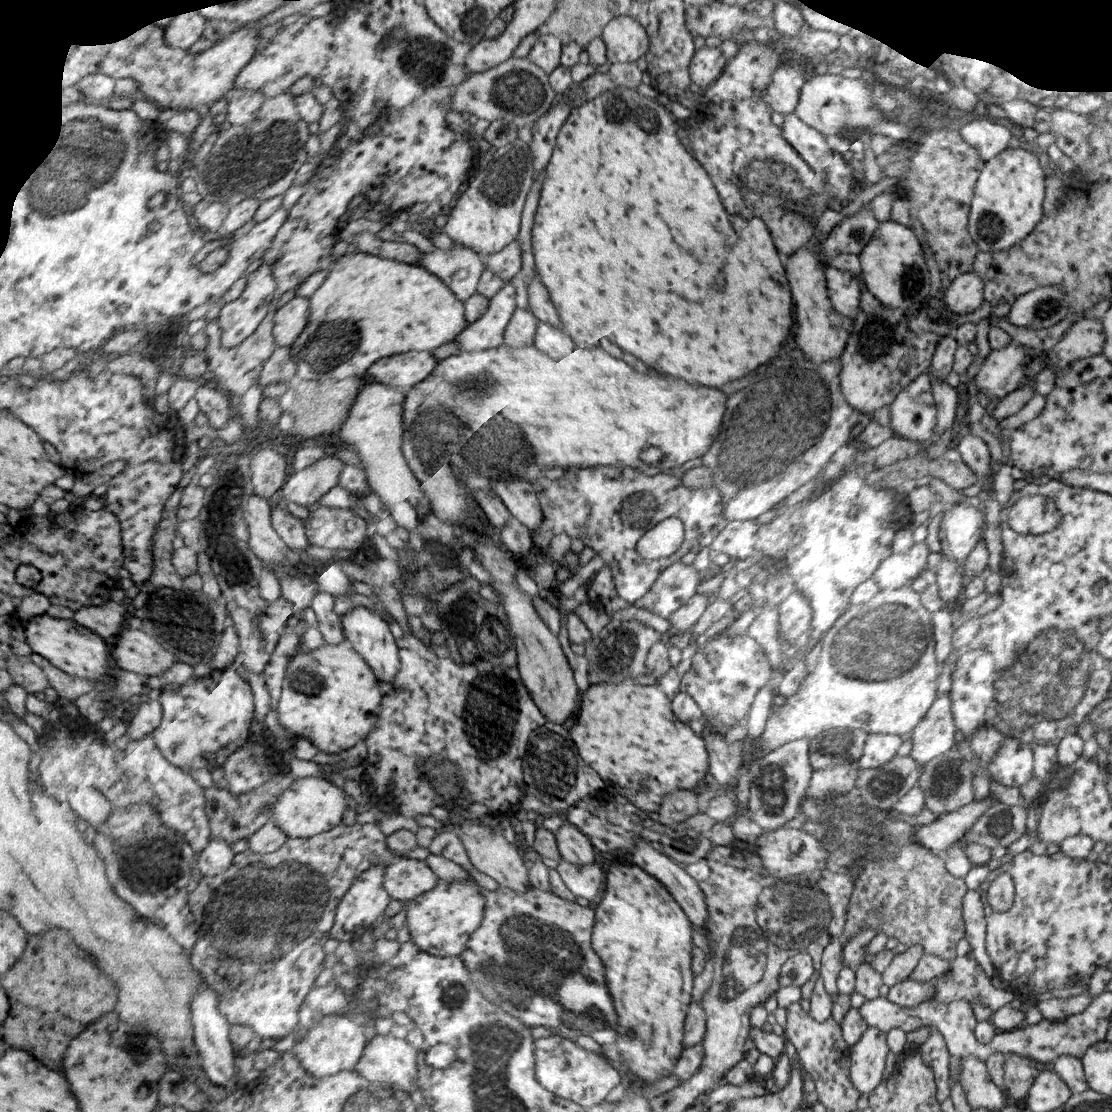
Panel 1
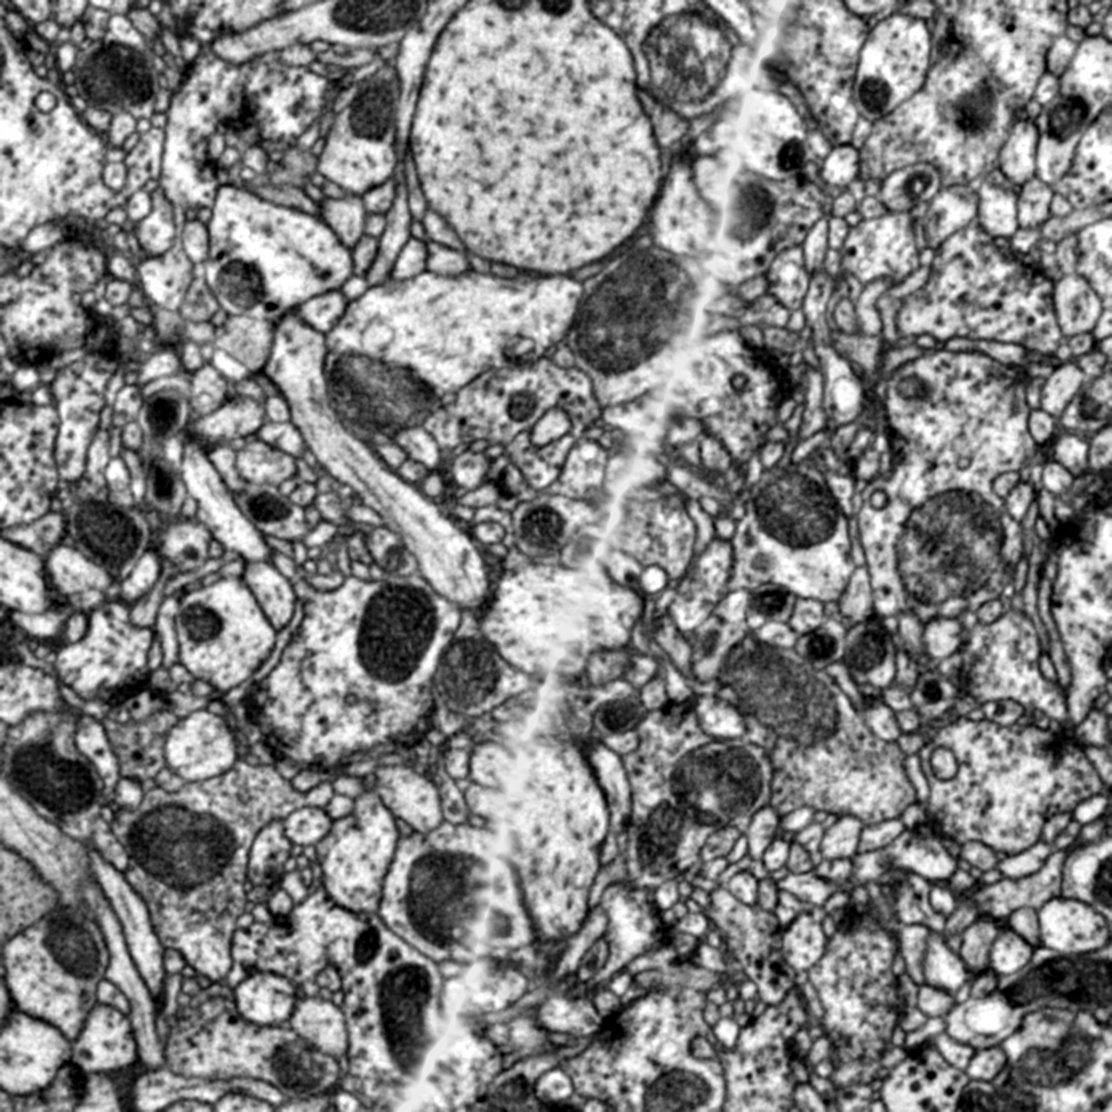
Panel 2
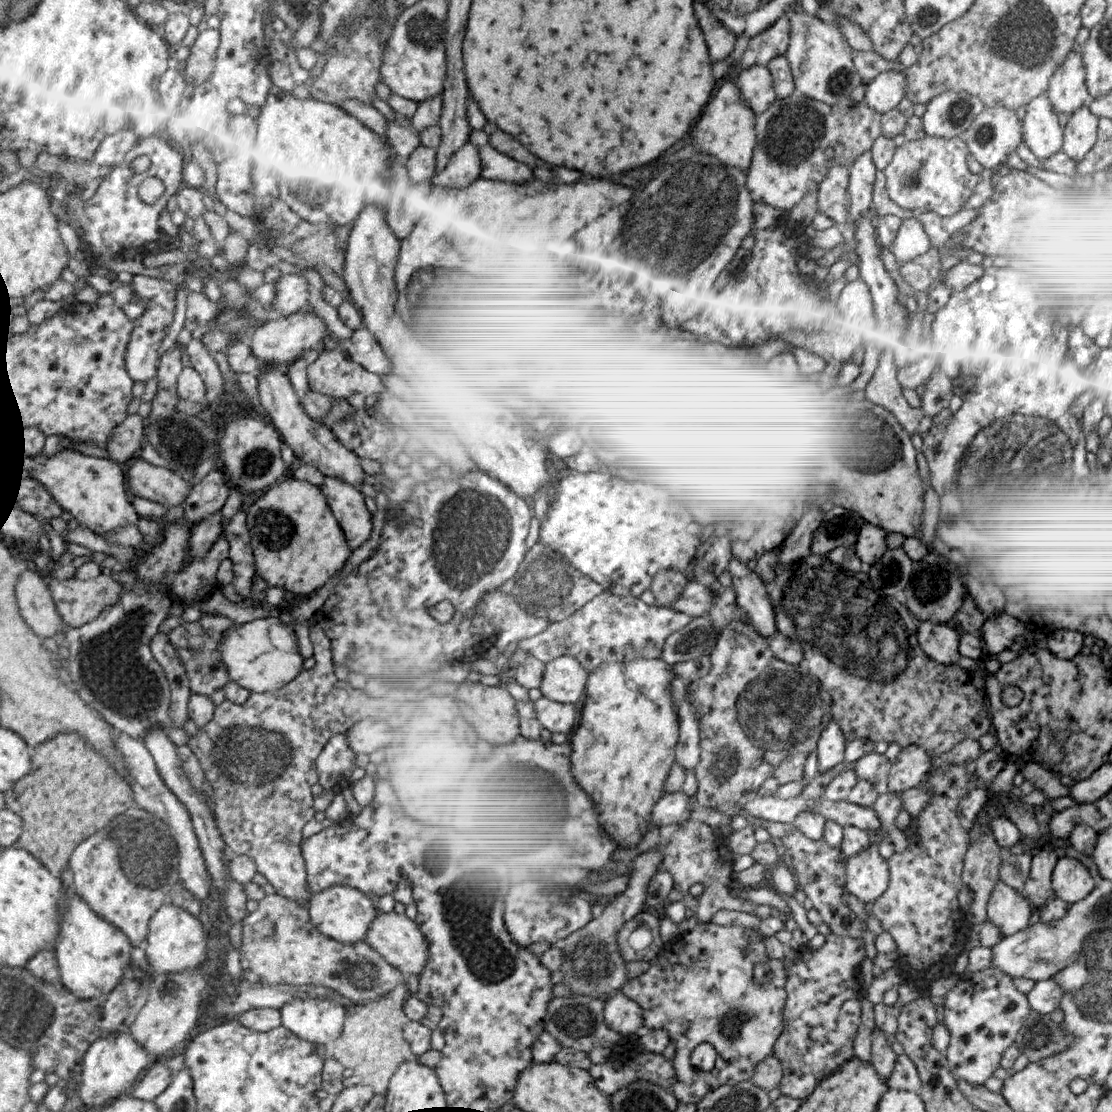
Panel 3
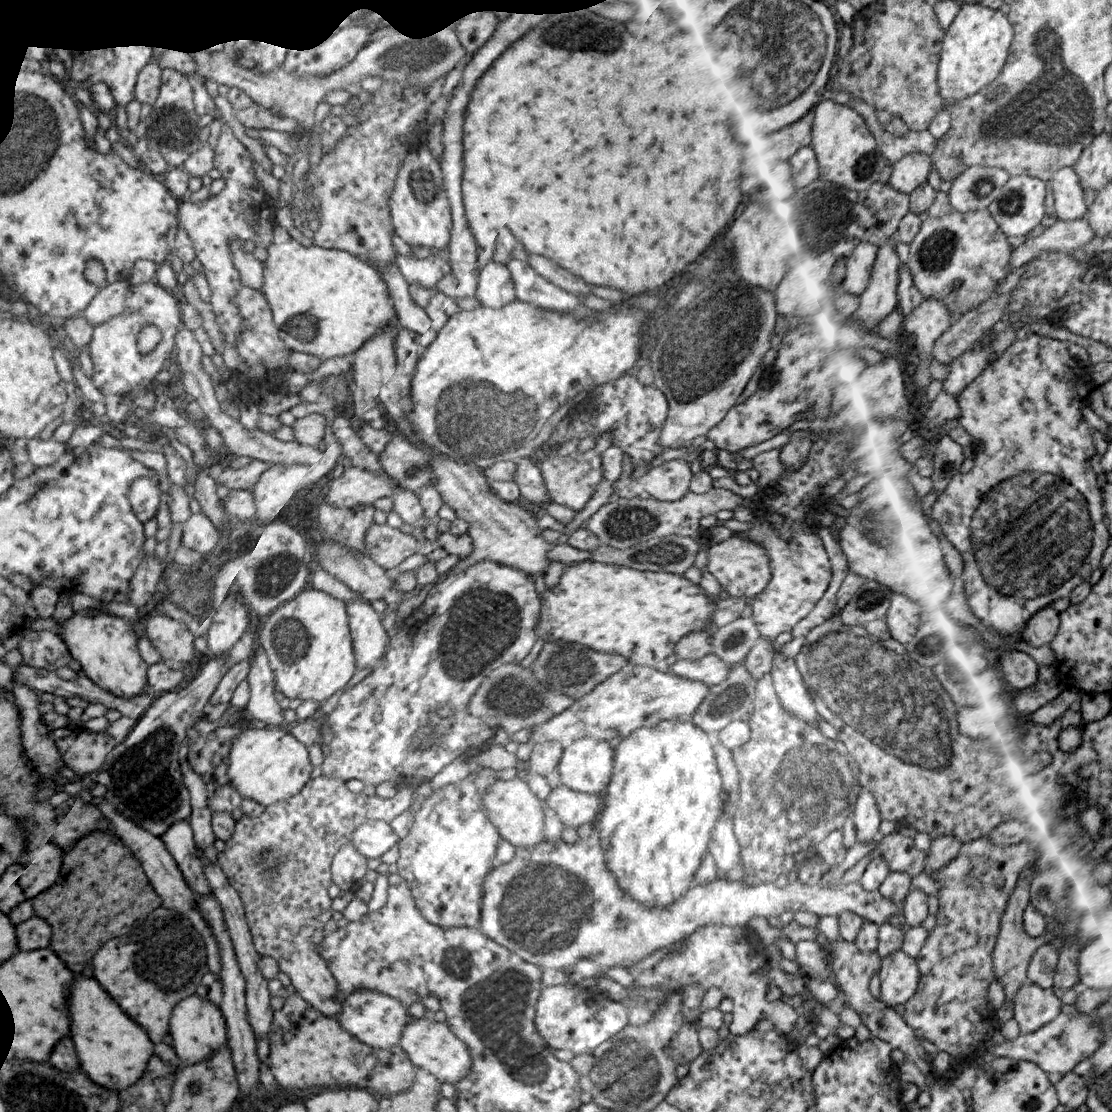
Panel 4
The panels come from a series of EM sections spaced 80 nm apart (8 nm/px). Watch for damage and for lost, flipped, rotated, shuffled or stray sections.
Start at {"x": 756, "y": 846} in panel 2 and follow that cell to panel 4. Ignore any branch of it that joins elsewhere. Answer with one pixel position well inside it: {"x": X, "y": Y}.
{"x": 865, "y": 818}

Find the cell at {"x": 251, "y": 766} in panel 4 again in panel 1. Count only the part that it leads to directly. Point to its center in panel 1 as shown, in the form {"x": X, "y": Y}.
{"x": 310, "y": 807}

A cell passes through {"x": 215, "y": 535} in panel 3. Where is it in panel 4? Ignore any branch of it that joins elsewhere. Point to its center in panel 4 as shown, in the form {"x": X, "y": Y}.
{"x": 143, "y": 778}

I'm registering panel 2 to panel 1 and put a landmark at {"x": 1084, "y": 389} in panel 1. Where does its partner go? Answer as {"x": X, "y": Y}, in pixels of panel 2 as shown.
{"x": 961, "y": 257}

